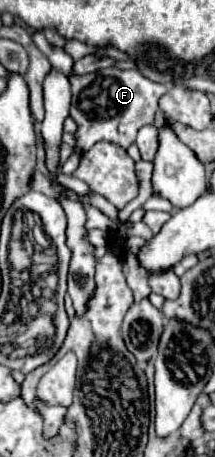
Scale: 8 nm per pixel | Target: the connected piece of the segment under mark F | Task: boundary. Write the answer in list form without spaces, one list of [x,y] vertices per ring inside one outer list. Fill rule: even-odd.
[[[35,31],[33,33],[35,45],[43,51],[43,55],[51,61],[51,65],[69,77],[71,81],[71,109],[69,115],[77,123],[75,131],[75,153],[85,153],[89,147],[93,147],[97,141],[109,141],[113,145],[119,145],[121,149],[129,149],[129,145],[135,143],[135,135],[143,125],[151,125],[159,97],[167,91],[165,85],[155,83],[147,77],[143,77],[137,69],[133,71],[121,71],[115,67],[99,69],[89,75],[73,75],[71,65],[73,59],[63,49],[53,49],[45,35]]]

